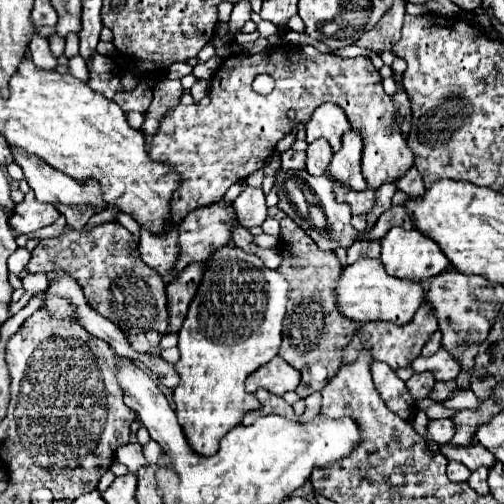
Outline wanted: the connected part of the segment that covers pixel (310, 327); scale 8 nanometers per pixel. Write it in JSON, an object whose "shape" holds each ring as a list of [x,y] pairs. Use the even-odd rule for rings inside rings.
{"shape":[[[279,207],[269,209],[269,217],[281,223],[281,249],[283,255],[293,257],[295,261],[281,261],[283,277],[291,285],[289,293],[289,313],[283,321],[283,345],[279,355],[289,361],[295,369],[301,371],[301,383],[295,389],[299,397],[307,397],[313,391],[319,391],[327,385],[329,377],[337,373],[343,357],[343,349],[349,345],[351,337],[361,327],[359,323],[345,321],[337,307],[333,305],[333,281],[337,281],[341,273],[341,263],[333,251],[317,249],[317,243],[295,223],[291,221]]]}

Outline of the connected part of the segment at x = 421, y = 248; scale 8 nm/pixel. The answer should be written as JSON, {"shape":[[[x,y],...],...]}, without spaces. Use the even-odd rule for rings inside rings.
{"shape":[[[393,227],[381,239],[381,261],[389,275],[405,279],[405,281],[421,281],[421,283],[449,267],[449,259],[445,257],[445,253],[439,249],[439,245],[433,239],[419,233],[417,229],[405,231],[401,227]]]}

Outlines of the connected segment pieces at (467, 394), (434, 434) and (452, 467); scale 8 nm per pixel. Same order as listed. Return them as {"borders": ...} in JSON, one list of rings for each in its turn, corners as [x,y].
{"borders":[[[[455,389],[453,397],[441,401],[441,405],[447,407],[447,409],[467,409],[467,407],[477,405],[477,397],[471,389],[459,389],[459,391]]],[[[449,419],[429,421],[427,439],[435,441],[437,445],[445,445],[445,443],[449,443],[449,437],[453,437],[453,421],[449,421]]],[[[449,461],[447,465],[447,477],[455,483],[461,483],[461,481],[467,481],[469,479],[469,469],[465,469],[465,465],[459,465],[457,461]]]]}

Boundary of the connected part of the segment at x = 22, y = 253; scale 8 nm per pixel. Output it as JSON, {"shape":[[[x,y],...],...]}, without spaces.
{"shape":[[[17,249],[11,257],[9,257],[9,271],[11,273],[21,273],[25,269],[25,265],[29,263],[31,253],[27,249]]]}

